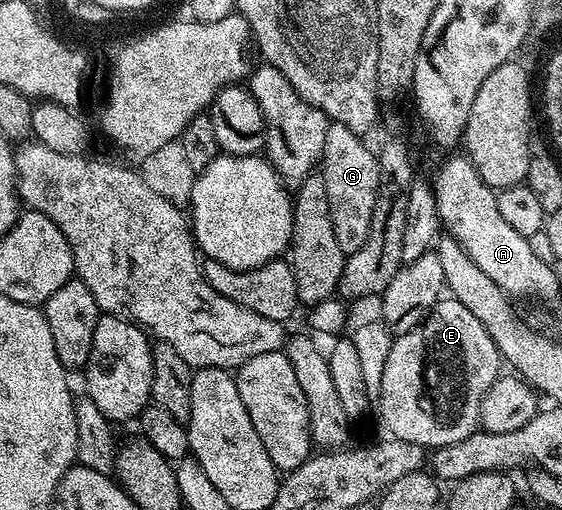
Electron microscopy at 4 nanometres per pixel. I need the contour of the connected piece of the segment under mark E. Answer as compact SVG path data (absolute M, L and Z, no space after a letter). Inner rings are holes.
M443 297L421 323L394 339L376 396L378 415L393 438L412 441L427 449L450 447L479 430L480 401L484 401L484 393L498 380L502 366L502 357L488 329L484 329L460 301Z

